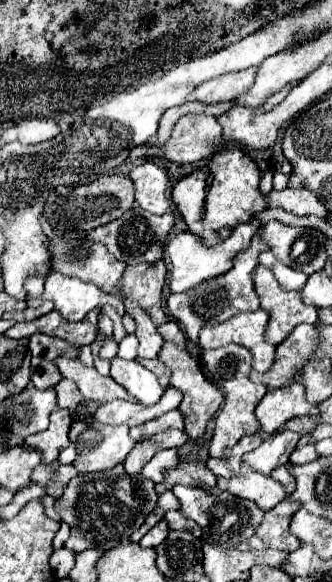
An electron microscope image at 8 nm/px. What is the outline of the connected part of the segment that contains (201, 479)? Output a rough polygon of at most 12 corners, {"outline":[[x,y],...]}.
{"outline":[[179,462],[165,472],[159,488],[175,484],[209,486],[217,478],[197,462]]}

